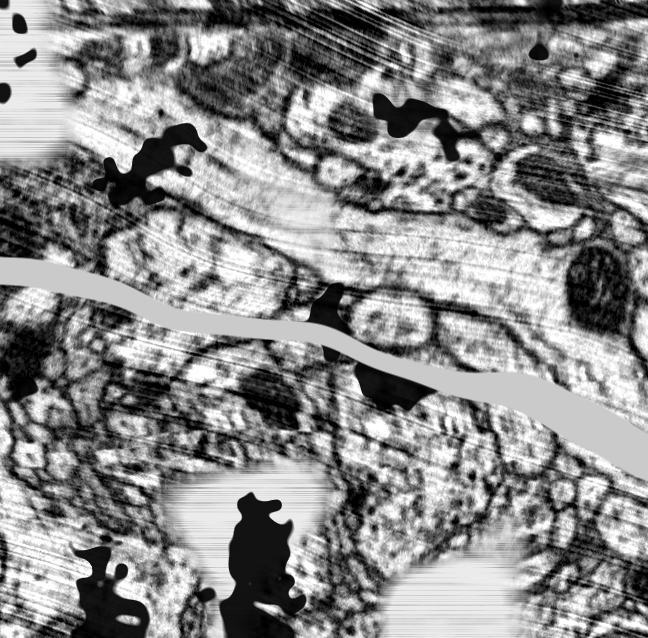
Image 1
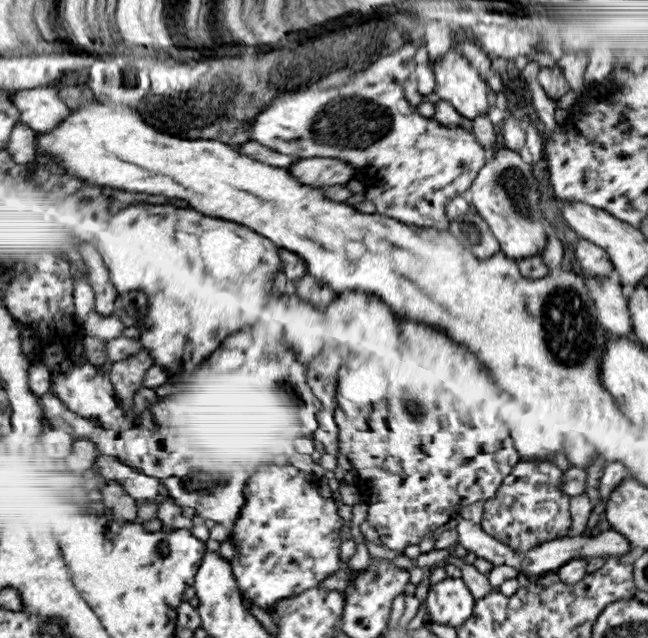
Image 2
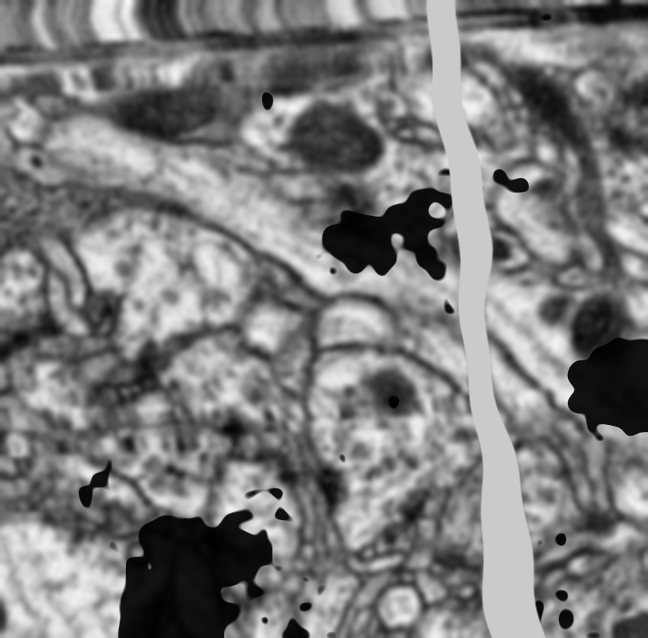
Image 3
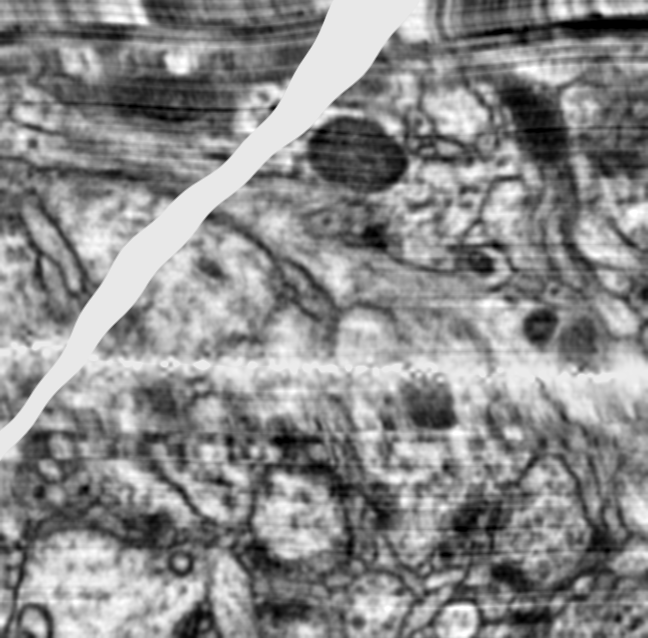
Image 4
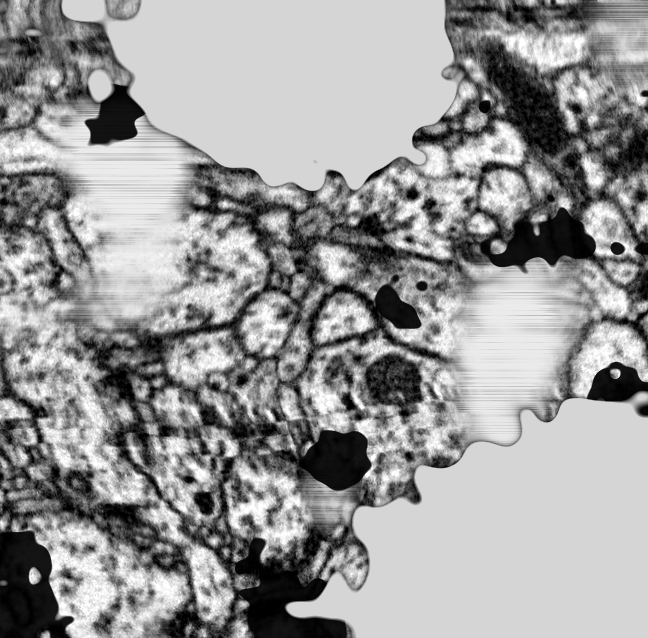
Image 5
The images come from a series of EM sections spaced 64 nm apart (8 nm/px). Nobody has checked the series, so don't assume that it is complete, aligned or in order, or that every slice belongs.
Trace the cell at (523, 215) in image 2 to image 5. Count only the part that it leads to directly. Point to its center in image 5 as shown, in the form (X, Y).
(504, 196)

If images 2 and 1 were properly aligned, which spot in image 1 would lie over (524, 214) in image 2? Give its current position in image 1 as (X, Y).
(551, 194)

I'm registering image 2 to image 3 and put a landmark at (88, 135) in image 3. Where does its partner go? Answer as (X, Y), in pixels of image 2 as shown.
(106, 130)

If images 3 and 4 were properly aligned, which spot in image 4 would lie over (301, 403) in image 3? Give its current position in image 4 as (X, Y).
(347, 414)

